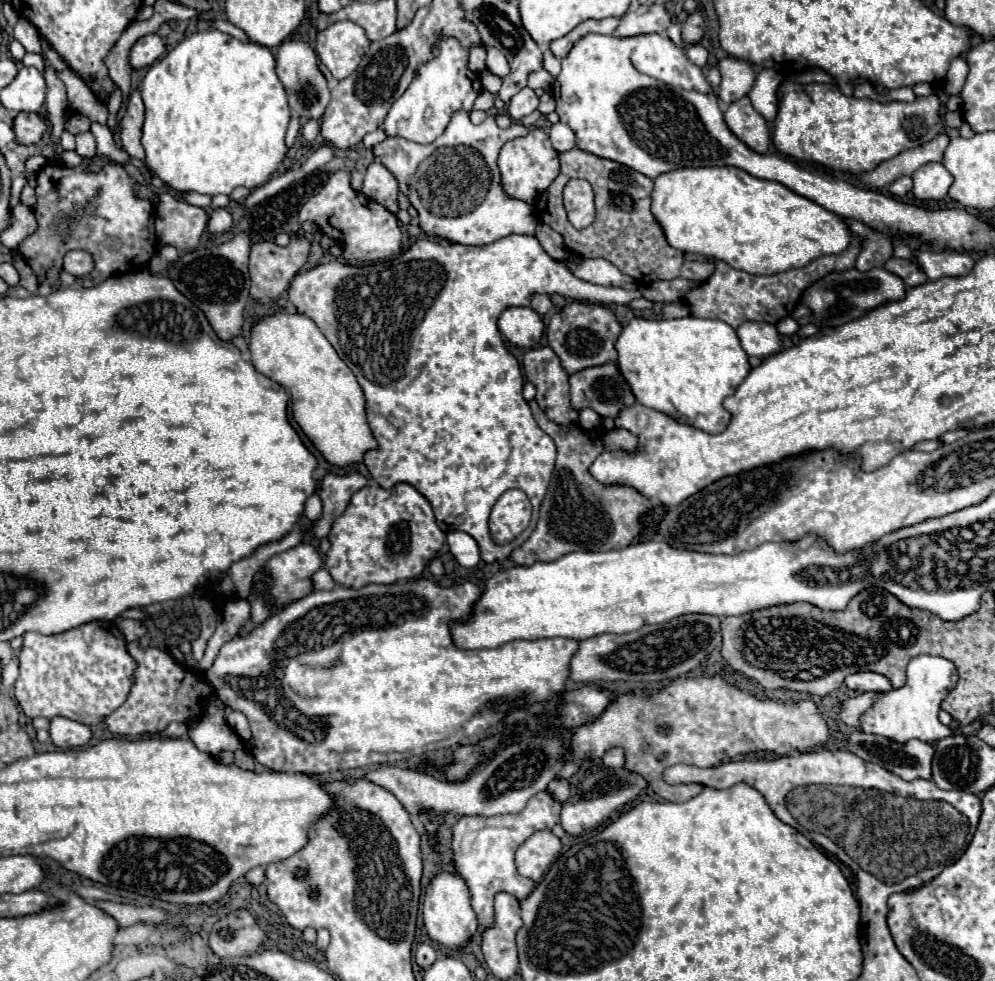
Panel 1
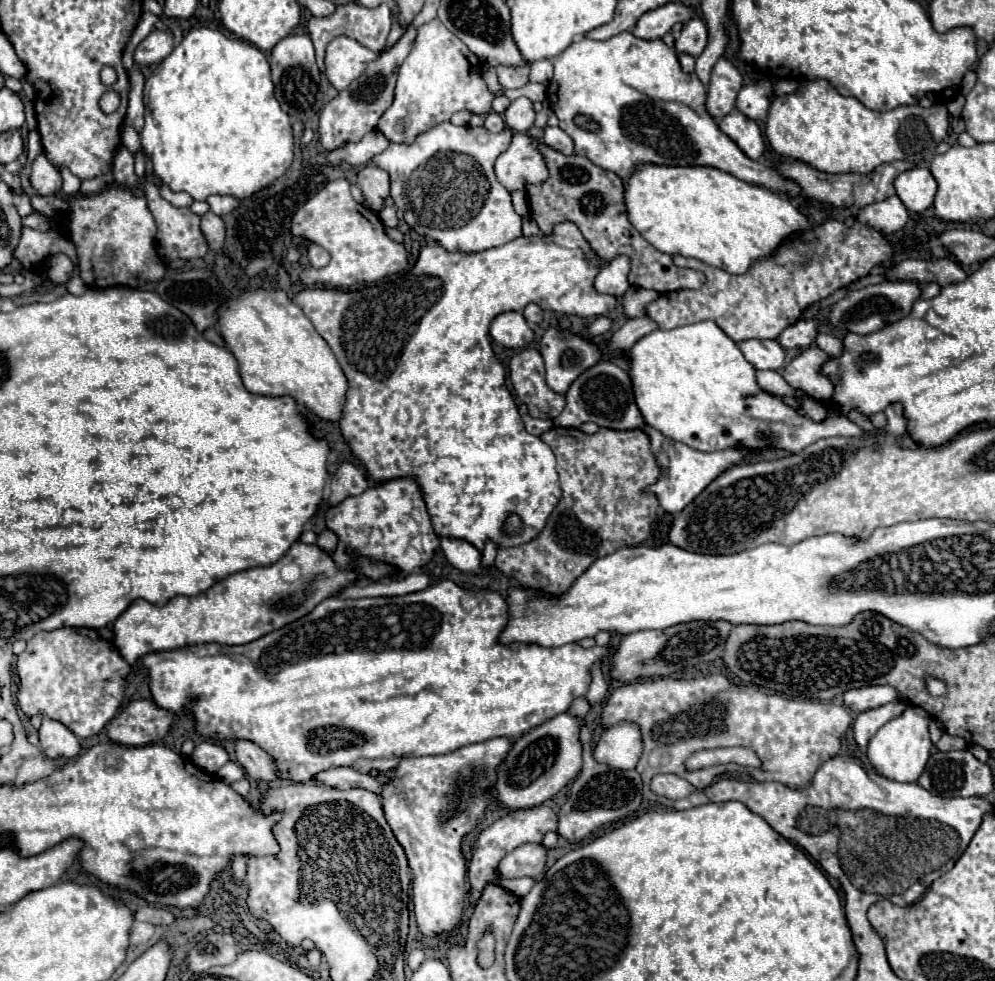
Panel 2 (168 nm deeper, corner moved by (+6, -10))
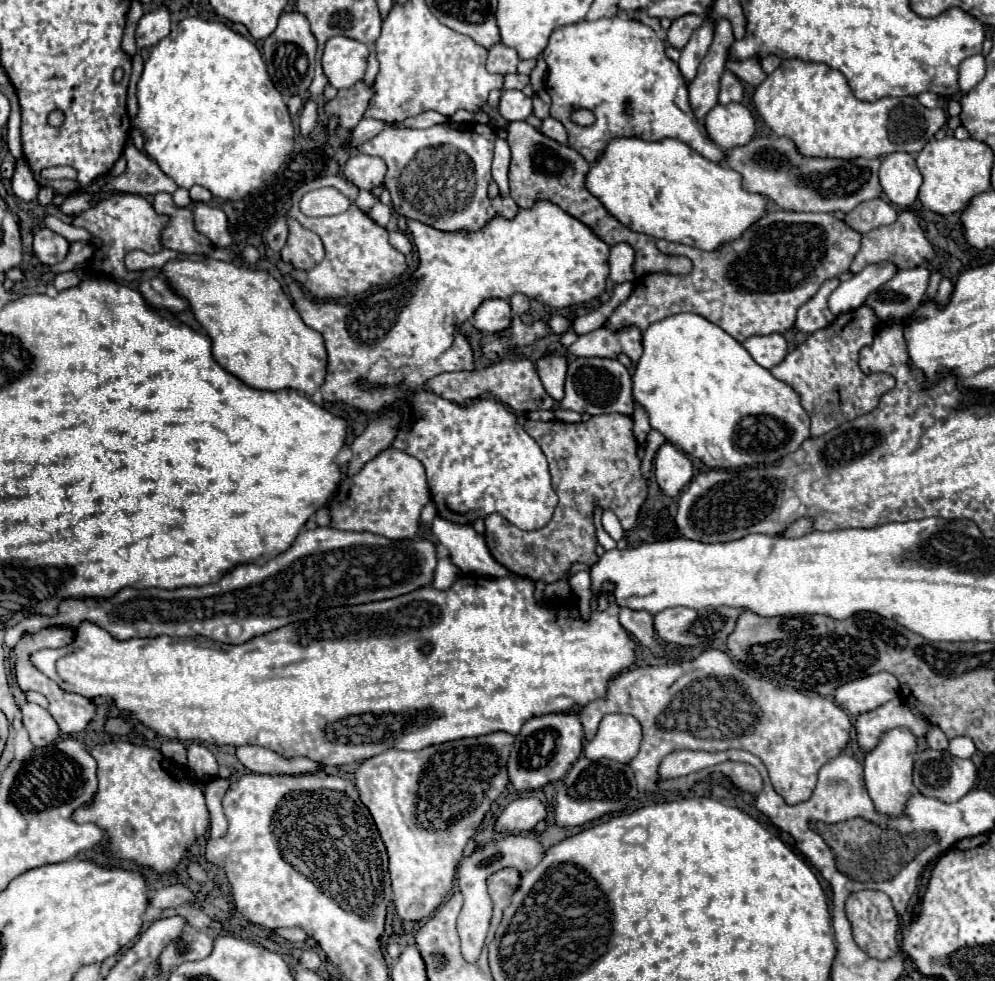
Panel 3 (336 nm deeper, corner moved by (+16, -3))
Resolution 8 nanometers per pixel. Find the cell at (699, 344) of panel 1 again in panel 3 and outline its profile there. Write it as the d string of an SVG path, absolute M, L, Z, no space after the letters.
M678 313L652 323L642 333L644 353L632 375L634 401L644 407L650 427L660 431L684 453L702 459L714 469L738 469L756 463L778 463L808 439L810 417L798 403L798 395L786 383L760 367L750 353L726 331L696 313Z

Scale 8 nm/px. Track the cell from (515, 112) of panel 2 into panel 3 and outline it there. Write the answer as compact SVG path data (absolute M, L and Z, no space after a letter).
M502 91L498 113L508 121L524 121L532 113L532 99L522 91Z

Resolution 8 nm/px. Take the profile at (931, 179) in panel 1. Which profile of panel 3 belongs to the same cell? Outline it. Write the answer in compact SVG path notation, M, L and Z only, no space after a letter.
M890 153L880 165L880 185L886 197L896 203L910 207L922 185L922 175L910 153Z

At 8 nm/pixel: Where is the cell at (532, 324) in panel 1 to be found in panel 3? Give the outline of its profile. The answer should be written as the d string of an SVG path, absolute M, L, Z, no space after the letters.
M506 299L484 301L474 313L474 327L482 333L500 333L512 323L512 309Z

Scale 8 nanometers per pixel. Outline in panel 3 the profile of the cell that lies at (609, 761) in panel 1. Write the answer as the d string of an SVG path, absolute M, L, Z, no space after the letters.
M608 713L602 717L594 739L586 741L584 757L630 763L640 747L640 723L632 715Z

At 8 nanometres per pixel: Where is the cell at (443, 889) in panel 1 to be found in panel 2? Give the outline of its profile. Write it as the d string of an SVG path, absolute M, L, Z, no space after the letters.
M490 738L480 744L470 744L442 756L420 756L402 758L392 770L390 782L382 786L382 810L384 816L406 852L410 874L412 874L412 902L418 928L424 936L436 936L458 928L464 912L466 898L466 858L462 854L462 840L466 834L476 830L484 822L486 808L490 804L488 792L498 780L498 766L506 760L512 748L510 738Z

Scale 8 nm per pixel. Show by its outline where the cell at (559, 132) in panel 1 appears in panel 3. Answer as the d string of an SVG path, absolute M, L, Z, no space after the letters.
M546 117L544 121L542 121L542 129L540 129L546 137L550 137L550 139L554 139L554 141L558 141L558 143L566 143L566 129L562 127L562 123L560 121L556 121L556 119L552 119L552 117Z

